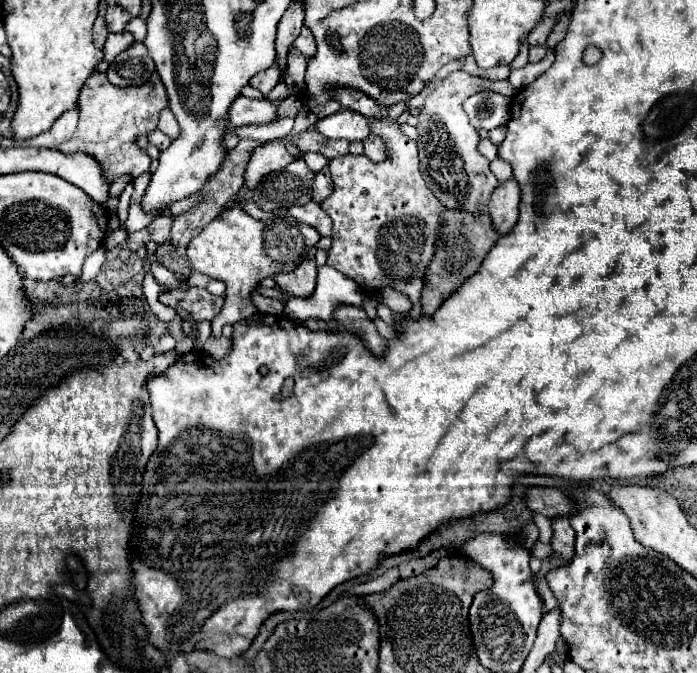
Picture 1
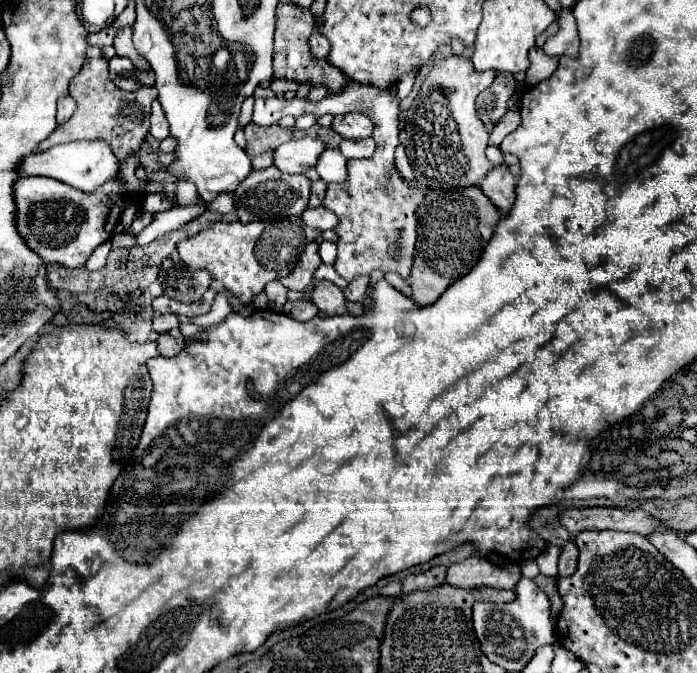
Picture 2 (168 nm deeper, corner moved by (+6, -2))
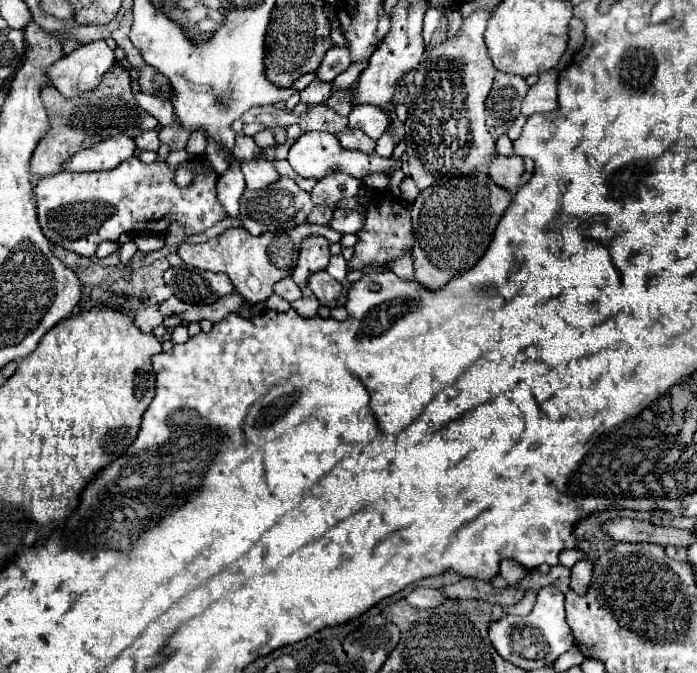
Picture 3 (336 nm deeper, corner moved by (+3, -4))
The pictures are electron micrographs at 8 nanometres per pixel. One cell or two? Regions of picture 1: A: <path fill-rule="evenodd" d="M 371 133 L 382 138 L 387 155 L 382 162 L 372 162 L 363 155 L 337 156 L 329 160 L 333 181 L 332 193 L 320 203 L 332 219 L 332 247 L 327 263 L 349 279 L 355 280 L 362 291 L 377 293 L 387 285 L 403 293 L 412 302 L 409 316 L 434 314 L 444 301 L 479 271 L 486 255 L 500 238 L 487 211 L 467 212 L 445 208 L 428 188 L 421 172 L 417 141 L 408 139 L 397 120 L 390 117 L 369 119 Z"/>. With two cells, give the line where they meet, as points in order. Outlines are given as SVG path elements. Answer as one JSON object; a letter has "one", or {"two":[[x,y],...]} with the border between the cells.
{"A":{"two":[[443,207],[433,255],[423,277],[419,298],[423,312]]}}

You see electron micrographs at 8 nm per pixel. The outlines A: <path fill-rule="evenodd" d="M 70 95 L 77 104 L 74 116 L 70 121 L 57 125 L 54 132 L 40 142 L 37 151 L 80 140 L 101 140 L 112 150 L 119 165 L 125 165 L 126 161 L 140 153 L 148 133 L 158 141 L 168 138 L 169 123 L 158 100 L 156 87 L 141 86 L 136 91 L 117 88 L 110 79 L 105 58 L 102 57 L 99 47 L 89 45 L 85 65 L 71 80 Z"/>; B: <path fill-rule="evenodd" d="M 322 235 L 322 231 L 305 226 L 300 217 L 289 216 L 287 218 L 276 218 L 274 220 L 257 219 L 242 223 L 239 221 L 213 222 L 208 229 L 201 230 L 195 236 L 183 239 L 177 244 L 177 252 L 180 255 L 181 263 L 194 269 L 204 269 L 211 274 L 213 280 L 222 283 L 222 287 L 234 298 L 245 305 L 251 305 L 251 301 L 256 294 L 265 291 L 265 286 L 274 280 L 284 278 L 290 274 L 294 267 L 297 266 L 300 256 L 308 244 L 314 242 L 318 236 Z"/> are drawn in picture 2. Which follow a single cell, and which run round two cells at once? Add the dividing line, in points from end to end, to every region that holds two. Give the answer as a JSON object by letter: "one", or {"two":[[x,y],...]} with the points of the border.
{"A":{"two":[[157,99],[150,105],[149,132]]},"B":"one"}

